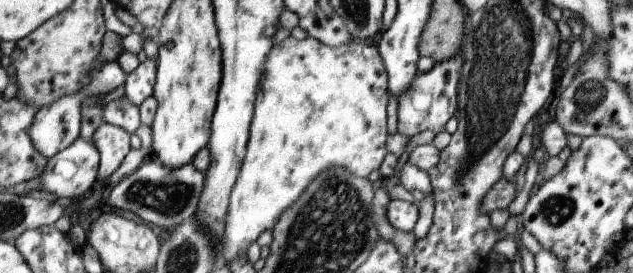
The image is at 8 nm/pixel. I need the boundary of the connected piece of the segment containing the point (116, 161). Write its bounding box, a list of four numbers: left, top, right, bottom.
[91,122,130,181]

